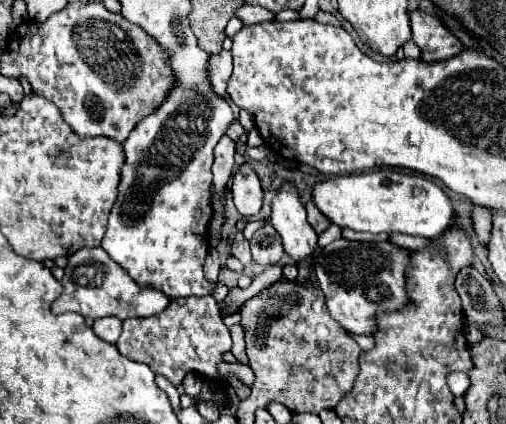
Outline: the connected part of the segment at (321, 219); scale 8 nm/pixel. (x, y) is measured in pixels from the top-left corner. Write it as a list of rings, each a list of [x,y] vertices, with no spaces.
[[[309,200],[307,204],[305,204],[305,208],[307,208],[307,220],[309,220],[309,224],[313,226],[313,230],[317,232],[317,234],[321,234],[331,222],[329,222],[329,218],[325,218],[325,214],[321,214],[319,210],[317,210],[317,206],[313,204],[313,200]]]

